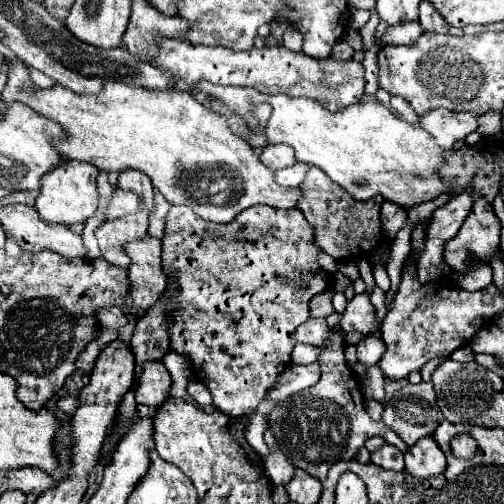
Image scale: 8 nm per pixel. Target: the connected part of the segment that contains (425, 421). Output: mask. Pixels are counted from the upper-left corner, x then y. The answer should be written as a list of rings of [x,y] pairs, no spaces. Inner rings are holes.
[[[432,383],[404,385],[386,403],[382,421],[406,443],[414,445],[418,439],[432,435],[442,421],[442,411],[436,405]]]

